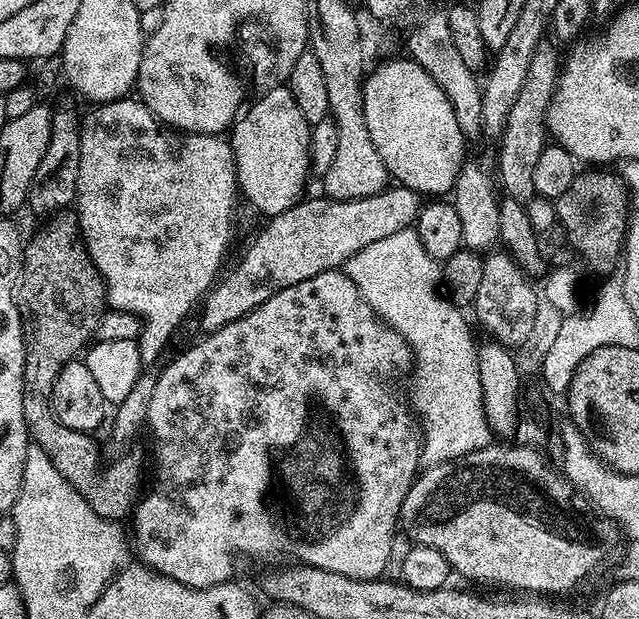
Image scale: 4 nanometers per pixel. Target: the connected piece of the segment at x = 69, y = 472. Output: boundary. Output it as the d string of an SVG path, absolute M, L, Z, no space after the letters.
M63 209L49 216L43 223L46 224L31 239L29 236L25 244L20 276L22 338L26 340L26 360L22 378L24 425L33 446L44 449L48 461L52 461L54 468L89 501L96 514L105 519L122 521L125 515L127 518L133 512L140 498L138 486L142 483L141 461L134 453L127 453L115 462L118 464L107 473L105 479L98 468L98 443L94 440L95 436L85 431L68 429L68 425L60 425L50 408L52 385L56 385L60 369L64 369L64 365L68 365L71 359L79 358L80 352L91 342L97 326L101 323L102 315L108 310L106 283L100 277L92 257L86 252L86 244L82 242L82 231L78 227L78 216L73 210Z

